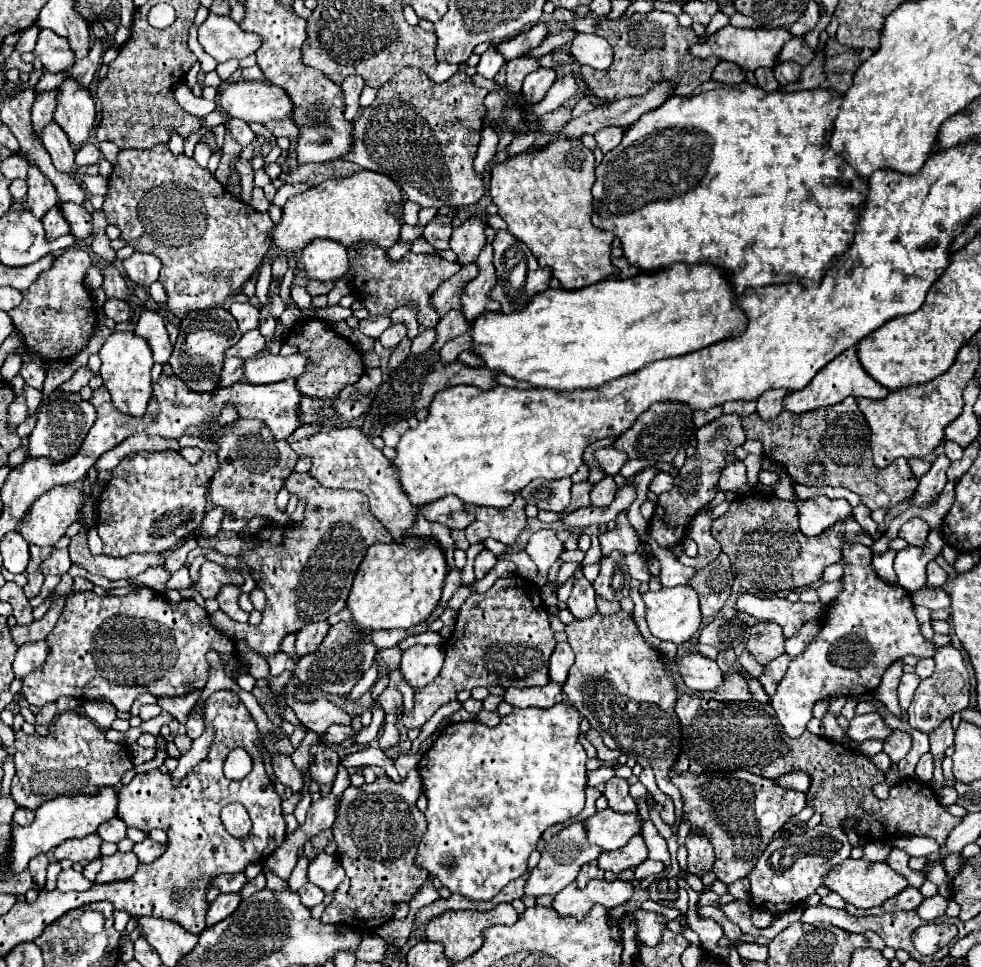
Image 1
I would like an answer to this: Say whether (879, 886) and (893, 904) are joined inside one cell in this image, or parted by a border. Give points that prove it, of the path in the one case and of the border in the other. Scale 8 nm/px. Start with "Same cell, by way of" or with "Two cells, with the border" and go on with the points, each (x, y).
Two cells, with the border (847, 904), (852, 904), (861, 910), (868, 910), (882, 905), (888, 899), (895, 898), (897, 894), (900, 894), (900, 891), (909, 886)

